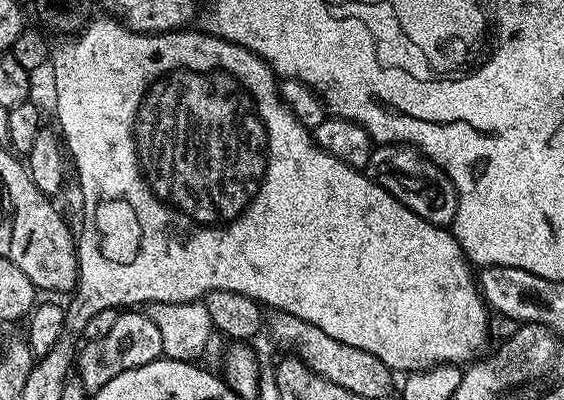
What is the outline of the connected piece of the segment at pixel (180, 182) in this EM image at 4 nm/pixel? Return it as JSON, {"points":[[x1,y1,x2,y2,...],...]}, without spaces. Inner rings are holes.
{"points":[[113,17,104,18,94,18,85,30,76,36,75,55,77,51,77,64,72,67,69,61,63,61,55,68,55,75,57,76,53,79,53,87,57,90,58,125,56,124,56,126,59,128,59,135,64,146,71,156,72,166,73,163,77,166,77,179,81,182,81,203,85,206,85,220,81,223,81,235,79,231,79,238,77,239,77,286,71,295,73,300,67,303,65,313,65,329,70,336,72,334,80,336,85,330,87,321,91,321,91,317,95,317,95,313,99,313,99,309,111,309,112,307,133,309,138,305,150,305,159,302,191,303,204,300,205,295,212,291,227,289,231,293,243,293,247,297,257,300,266,308,286,311,295,317,303,317,303,321,311,321,311,325,319,325,319,329,323,329,323,333,335,337,335,341,343,341,343,345,355,345,359,349,367,349,367,353,375,353,375,357,379,357,379,361,383,361,383,365,387,365,389,370,394,373,422,371,440,363,465,365,476,360,484,352,481,350,484,349,485,342,489,339,489,315,491,316,491,311,485,304,485,298,481,295,481,288,475,278,474,268,469,260,465,258,463,249,456,237,453,236,452,230,435,223,429,223,423,217,419,217,414,211,407,209,407,205,403,205,395,197,391,197,391,193,387,193,387,189,383,189,378,183,371,181,368,175,357,171,351,165,343,165,343,161,339,161,335,157,331,157,331,153,319,149,312,137,310,128,302,125,295,117,295,113,291,113,291,109,287,109,287,105,281,101,278,76,268,63,264,63,255,53,243,49,238,43,220,39,219,36,211,35,204,29,198,29,198,31,178,29,166,31,163,35,144,35,141,32,133,32,132,29,125,26,124,22,120,22]]}

